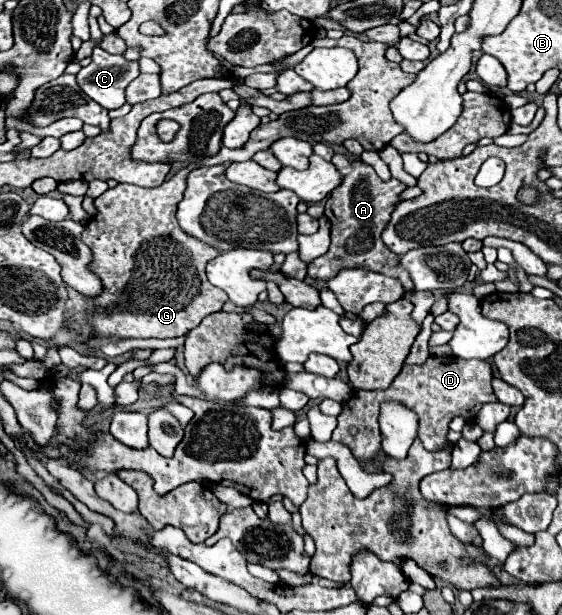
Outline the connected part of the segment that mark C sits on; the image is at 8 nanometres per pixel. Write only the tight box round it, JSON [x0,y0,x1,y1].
[76,48,138,110]

